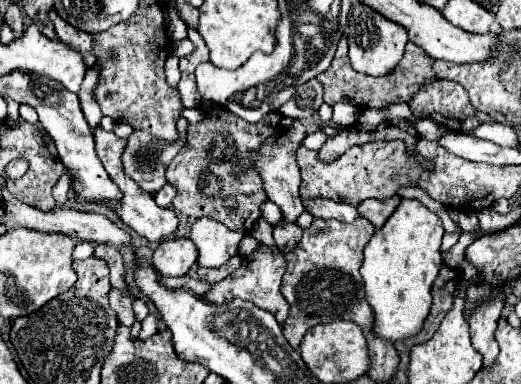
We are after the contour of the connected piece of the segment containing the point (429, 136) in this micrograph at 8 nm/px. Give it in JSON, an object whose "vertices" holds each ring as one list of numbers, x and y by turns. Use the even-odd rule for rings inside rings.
{"vertices":[[427,118,413,122,413,126,417,128,417,132,419,132,425,140,437,140,437,136,441,136,441,132,447,132,445,126,439,126,439,124,435,124,433,120,427,120]]}

